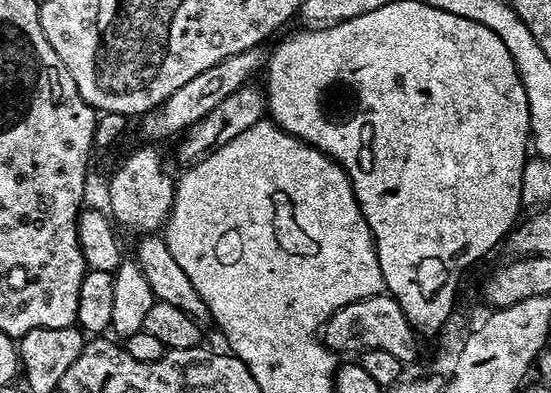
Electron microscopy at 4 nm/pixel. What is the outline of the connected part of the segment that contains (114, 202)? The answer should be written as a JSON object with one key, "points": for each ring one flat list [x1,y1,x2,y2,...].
{"points":[[159,148,136,149,116,170,108,181,108,205,110,217,117,226,129,225,136,235,152,235,167,222,176,194,174,177,164,170]]}

